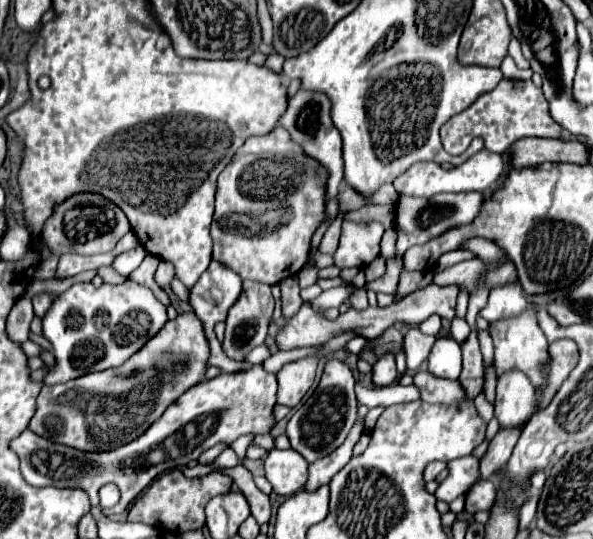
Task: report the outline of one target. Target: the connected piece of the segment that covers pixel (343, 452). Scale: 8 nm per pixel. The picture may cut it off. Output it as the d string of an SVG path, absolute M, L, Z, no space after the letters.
M357 421L353 425L353 429L349 431L345 443L333 455L327 455L325 459L319 459L317 463L309 465L309 481L305 485L307 493L317 491L321 485L327 485L331 481L331 477L335 473L339 473L345 467L345 463L349 463L349 459L353 455L353 445L359 441L361 433L363 433L363 423Z

